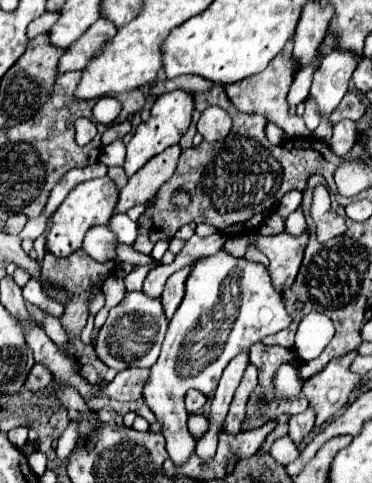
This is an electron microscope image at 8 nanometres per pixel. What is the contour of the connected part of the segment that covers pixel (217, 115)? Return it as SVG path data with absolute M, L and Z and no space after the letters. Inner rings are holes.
M207 106L197 122L197 130L205 138L205 142L223 140L233 128L231 116L219 106Z

